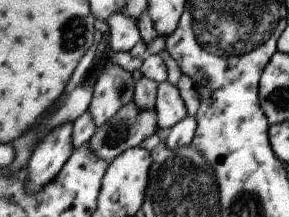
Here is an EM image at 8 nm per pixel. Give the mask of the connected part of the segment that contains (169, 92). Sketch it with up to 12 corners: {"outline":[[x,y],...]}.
{"outline":[[158,84],[154,109],[168,132],[188,115],[178,87]]}

